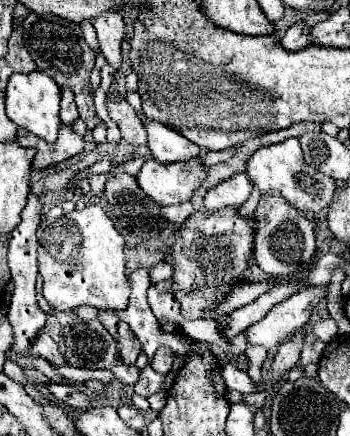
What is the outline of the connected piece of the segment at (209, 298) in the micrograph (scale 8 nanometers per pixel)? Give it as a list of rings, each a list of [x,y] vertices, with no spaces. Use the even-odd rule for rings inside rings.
[[[165,280],[165,282],[155,284],[155,288],[159,292],[173,294],[181,304],[181,316],[187,318],[187,320],[211,318],[211,320],[215,320],[217,324],[223,324],[223,326],[227,326],[227,322],[229,322],[229,316],[213,314],[213,308],[227,300],[231,286],[219,286],[219,288],[201,286],[201,288],[195,288],[191,292],[179,292],[179,290],[173,290],[173,280]]]

